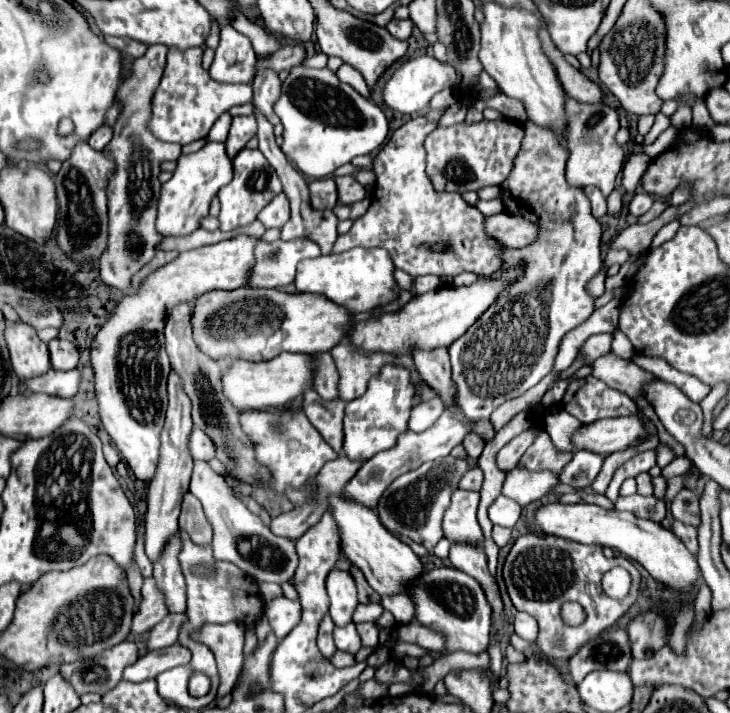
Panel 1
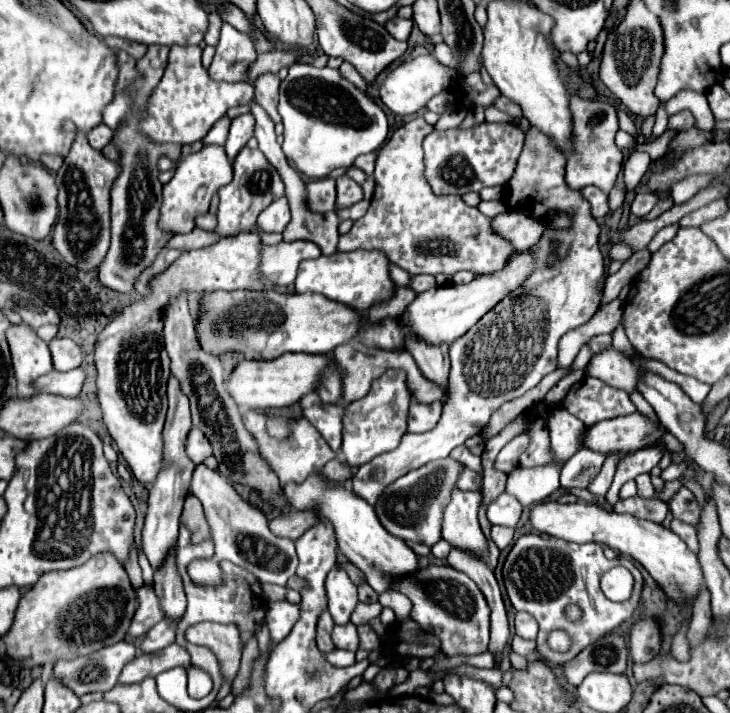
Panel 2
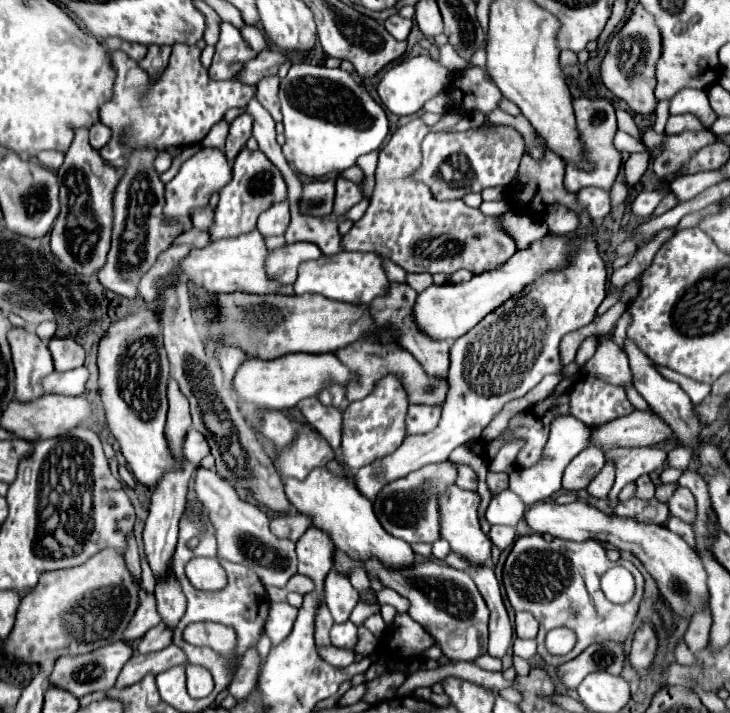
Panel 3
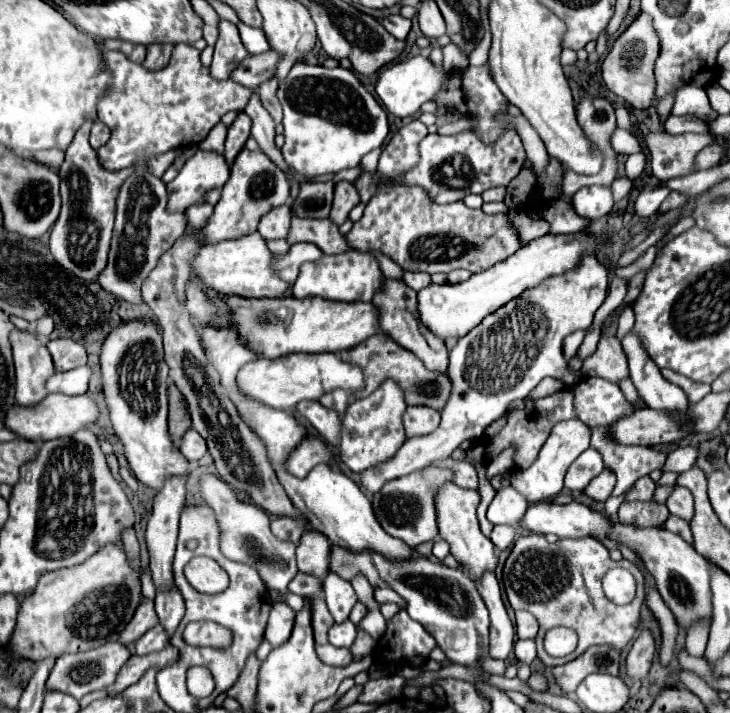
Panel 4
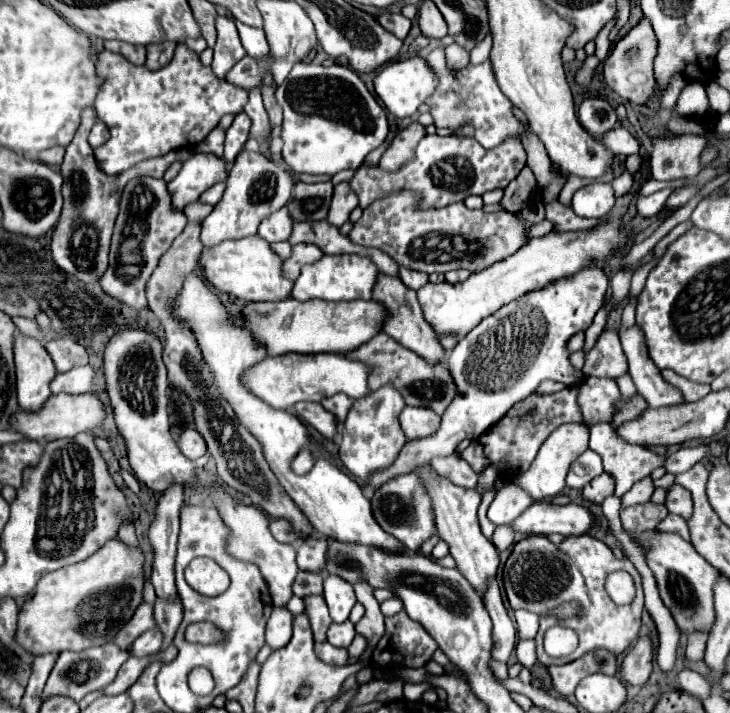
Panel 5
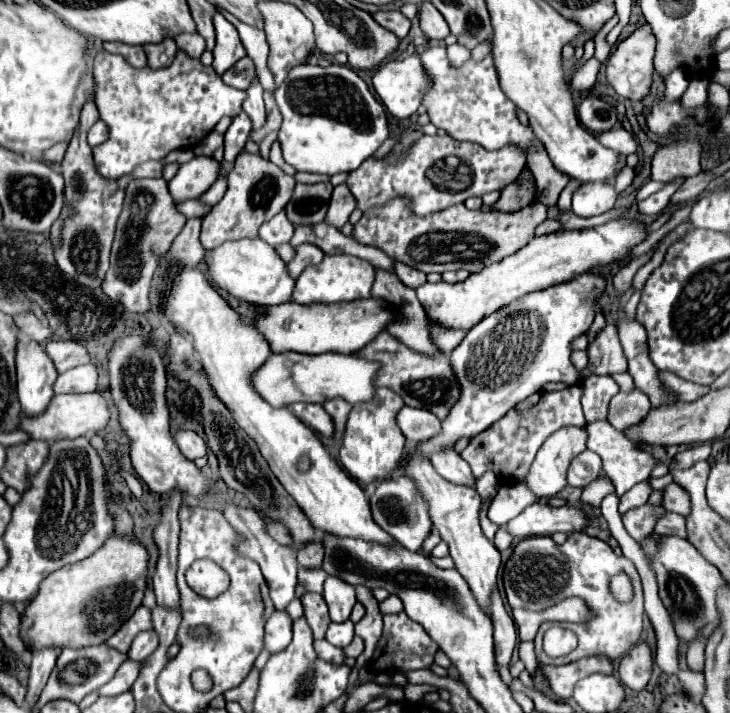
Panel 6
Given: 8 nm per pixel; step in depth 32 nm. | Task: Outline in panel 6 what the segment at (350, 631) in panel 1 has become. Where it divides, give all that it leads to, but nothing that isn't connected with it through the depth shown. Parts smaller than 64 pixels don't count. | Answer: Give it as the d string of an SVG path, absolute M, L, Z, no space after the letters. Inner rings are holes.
M350 620L342 622L342 624L330 624L328 632L326 632L326 640L338 648L344 648L352 642L354 638L354 624Z

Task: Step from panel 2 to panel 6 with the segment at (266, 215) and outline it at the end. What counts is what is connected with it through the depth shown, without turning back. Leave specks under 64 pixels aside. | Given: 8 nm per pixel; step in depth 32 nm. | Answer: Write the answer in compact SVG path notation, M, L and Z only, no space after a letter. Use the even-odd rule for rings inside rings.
M284 210L260 226L260 238L270 246L286 244L292 240L292 236L294 236L294 226L288 222Z

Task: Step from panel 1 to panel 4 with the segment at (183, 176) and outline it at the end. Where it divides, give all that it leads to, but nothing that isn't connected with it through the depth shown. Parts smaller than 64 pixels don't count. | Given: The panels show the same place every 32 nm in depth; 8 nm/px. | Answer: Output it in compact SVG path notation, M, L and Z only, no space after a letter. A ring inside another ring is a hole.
M198 150L168 184L168 210L184 212L188 206L202 202L202 194L226 184L228 176L230 170L222 154Z

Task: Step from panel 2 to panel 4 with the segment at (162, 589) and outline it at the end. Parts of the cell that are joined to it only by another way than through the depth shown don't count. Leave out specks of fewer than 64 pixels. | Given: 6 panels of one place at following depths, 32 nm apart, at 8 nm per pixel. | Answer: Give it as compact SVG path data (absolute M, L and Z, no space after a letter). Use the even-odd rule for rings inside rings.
M174 588L172 592L164 592L164 594L156 594L156 614L160 620L160 626L164 630L168 630L170 636L174 636L182 616L184 616L184 598L178 592L178 588Z

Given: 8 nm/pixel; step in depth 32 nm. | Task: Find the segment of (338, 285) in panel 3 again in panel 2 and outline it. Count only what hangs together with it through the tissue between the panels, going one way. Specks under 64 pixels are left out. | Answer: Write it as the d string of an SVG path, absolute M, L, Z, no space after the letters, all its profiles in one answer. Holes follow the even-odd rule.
M354 250L336 252L334 256L320 256L316 260L304 260L298 268L296 292L316 292L330 300L354 306L356 310L368 310L376 300L388 300L394 292L394 284L388 276L388 258L382 252Z

